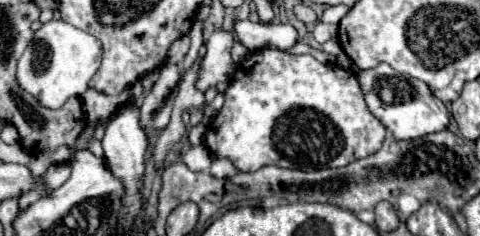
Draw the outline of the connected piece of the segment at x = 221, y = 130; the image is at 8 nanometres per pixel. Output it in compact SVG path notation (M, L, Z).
M274 48L250 52L236 68L224 98L222 110L206 130L204 144L214 158L228 158L240 172L256 172L266 164L304 172L340 168L378 152L386 136L386 128L366 106L356 74L336 64L322 64L314 56L292 56Z

